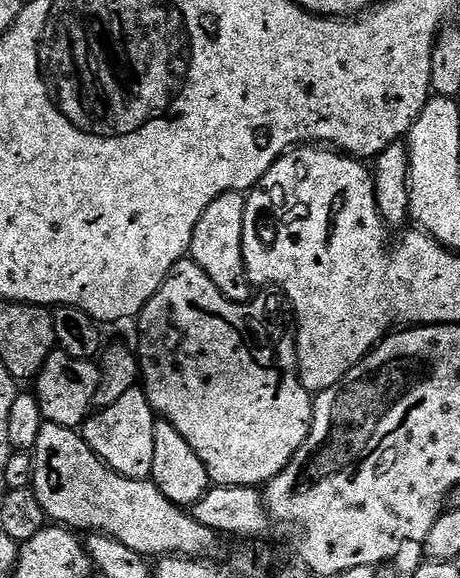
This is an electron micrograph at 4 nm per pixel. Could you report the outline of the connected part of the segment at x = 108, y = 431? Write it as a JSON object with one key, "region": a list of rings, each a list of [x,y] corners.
{"region":[[[135,386],[123,393],[115,405],[107,405],[90,414],[83,424],[83,438],[105,466],[115,473],[132,479],[149,479],[155,465],[155,425],[158,421],[144,390]]]}

